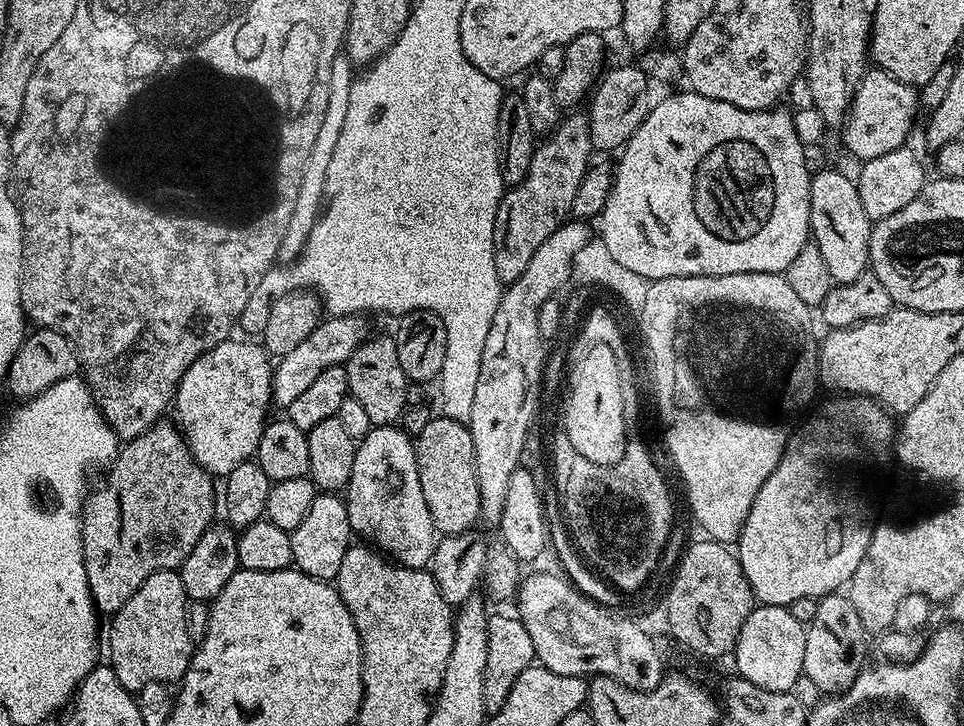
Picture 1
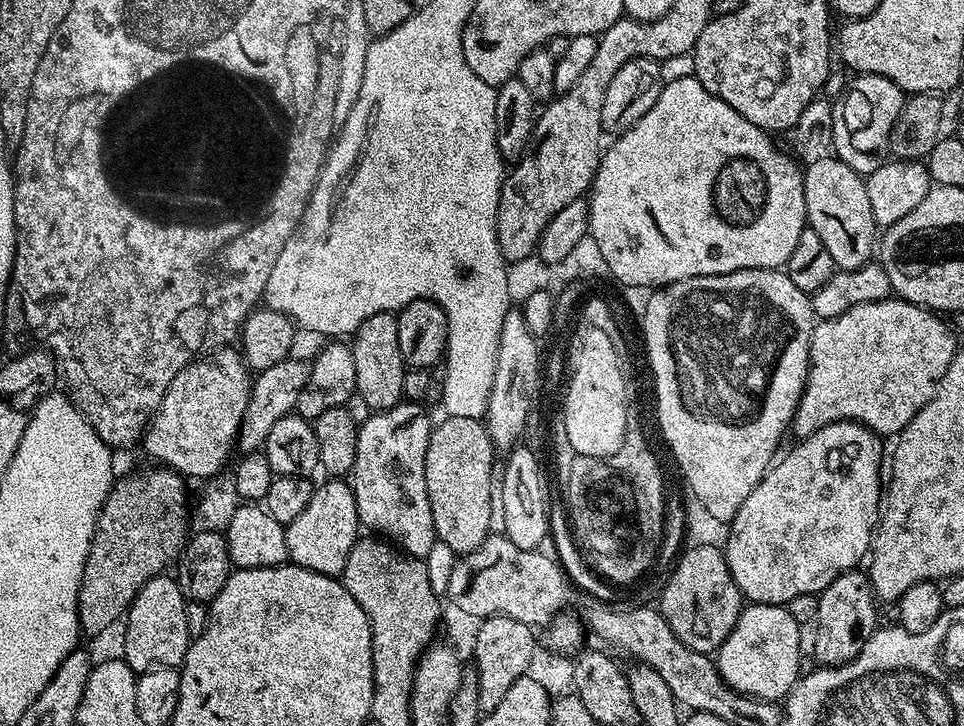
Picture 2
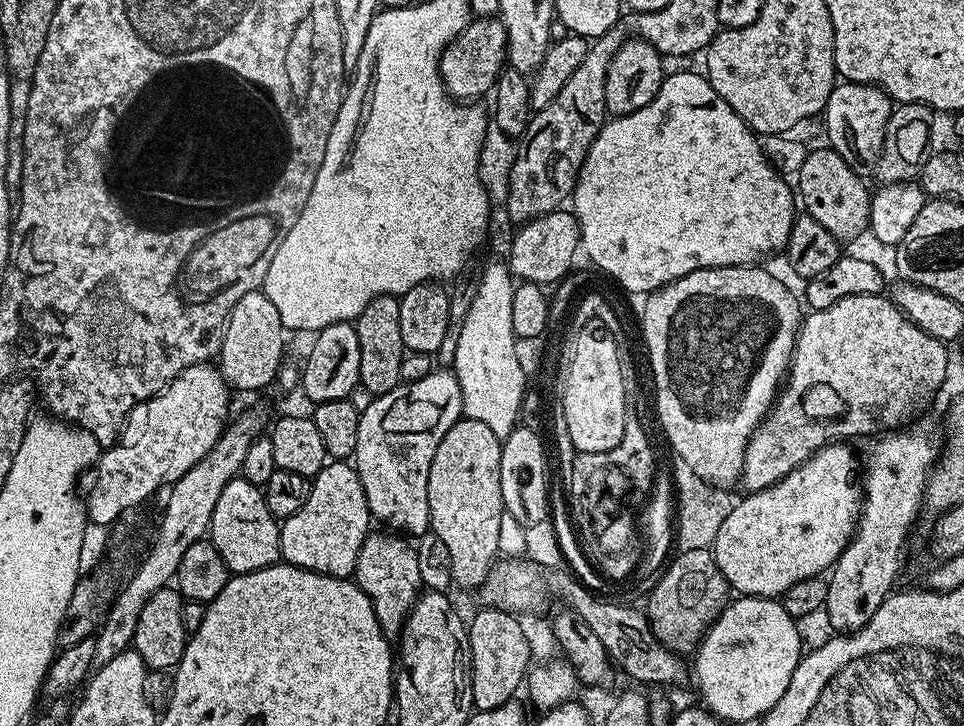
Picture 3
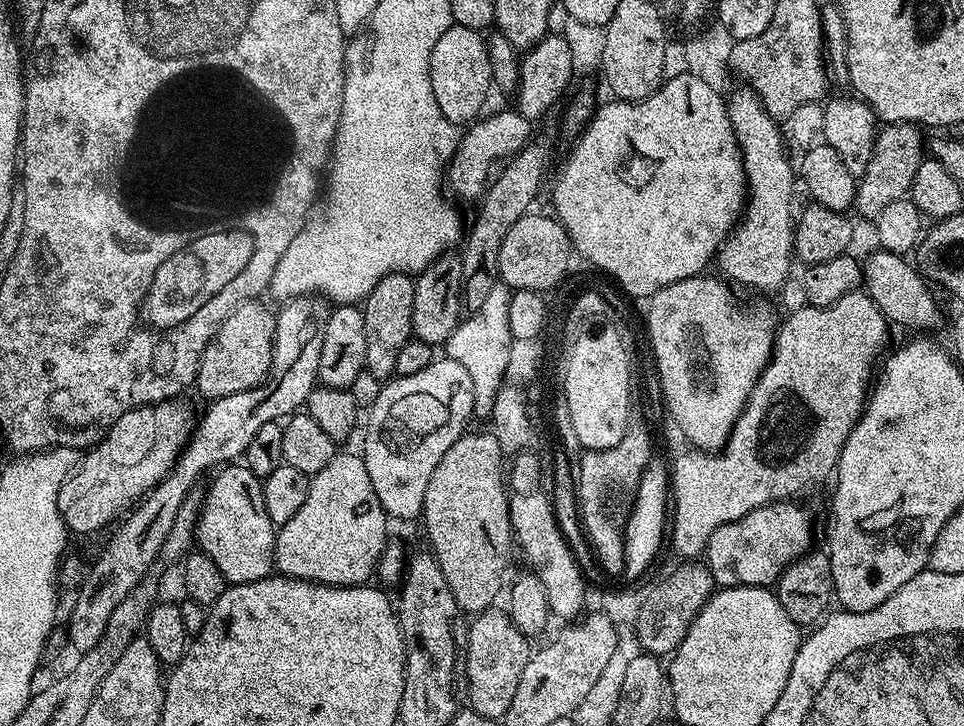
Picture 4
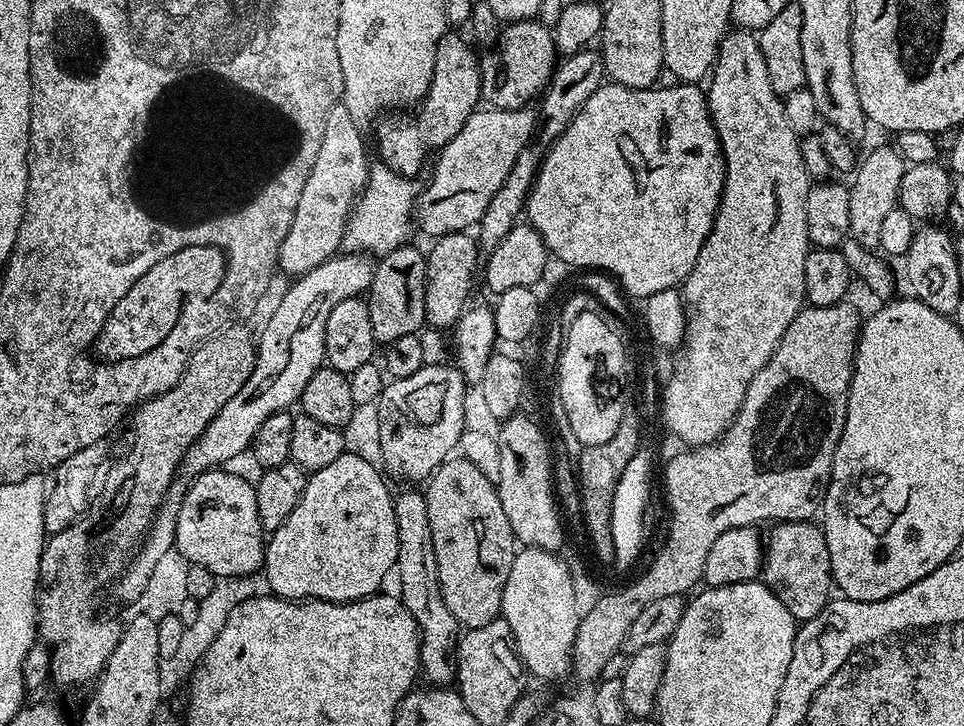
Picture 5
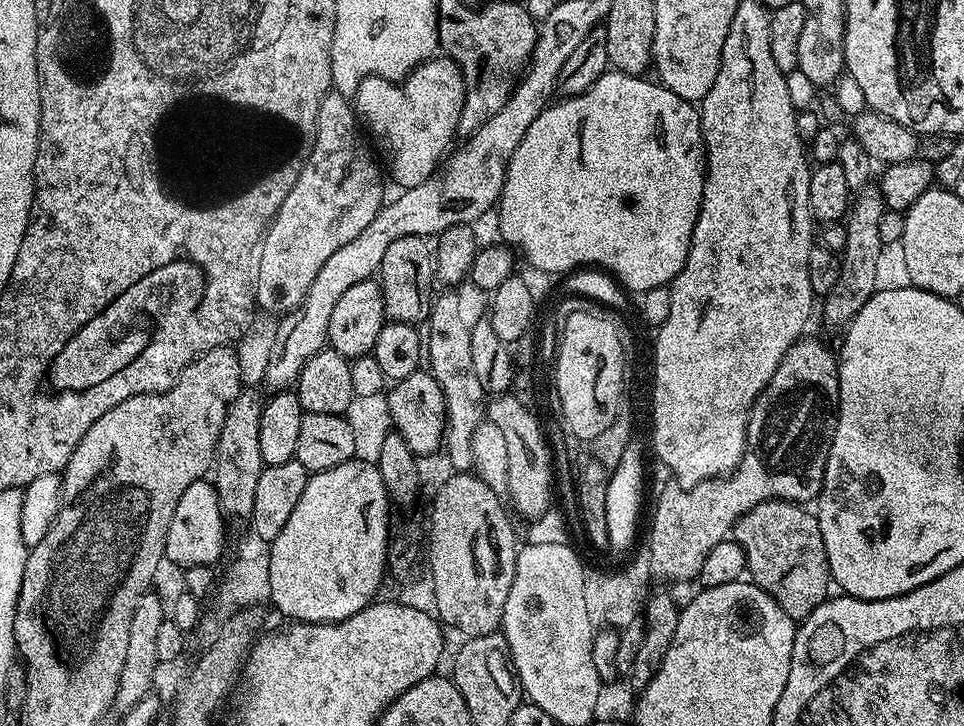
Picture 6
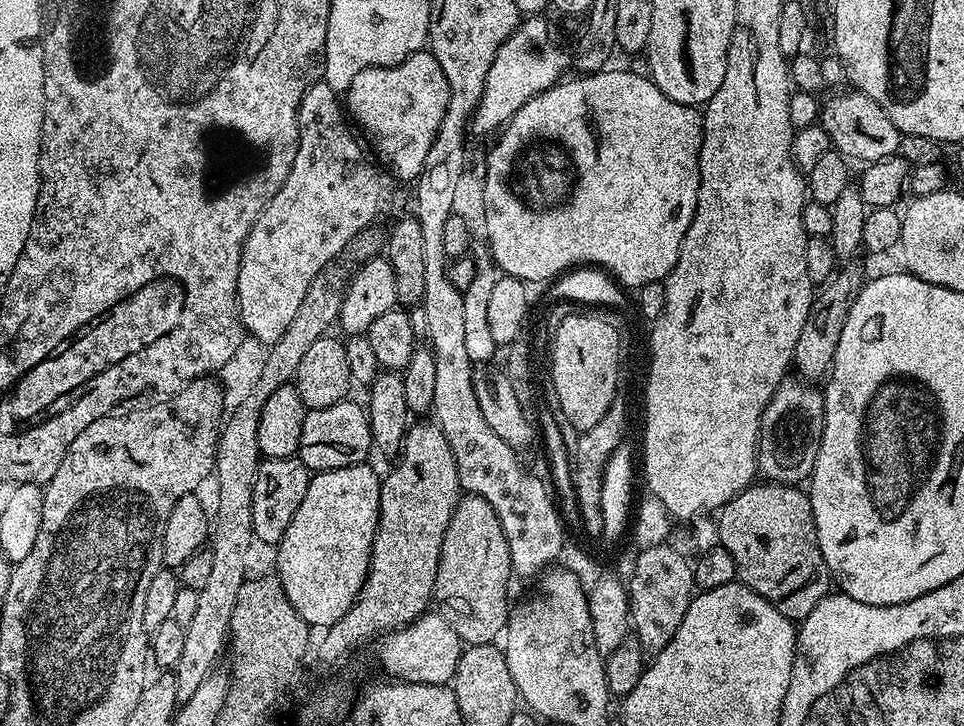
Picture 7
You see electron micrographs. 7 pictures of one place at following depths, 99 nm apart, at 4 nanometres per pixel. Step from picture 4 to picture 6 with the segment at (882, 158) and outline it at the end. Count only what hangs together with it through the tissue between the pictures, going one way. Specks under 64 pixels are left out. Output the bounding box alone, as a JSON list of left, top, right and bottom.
[822,186,886,327]

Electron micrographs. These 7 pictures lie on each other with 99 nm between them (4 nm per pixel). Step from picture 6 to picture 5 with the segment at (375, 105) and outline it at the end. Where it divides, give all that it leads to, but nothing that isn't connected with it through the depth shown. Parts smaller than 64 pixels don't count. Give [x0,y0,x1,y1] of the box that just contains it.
[375,34,481,178]

